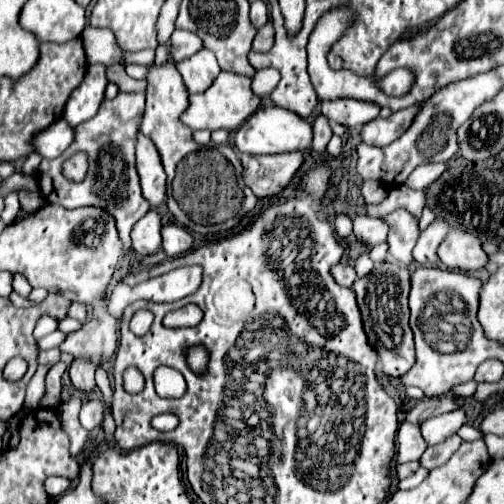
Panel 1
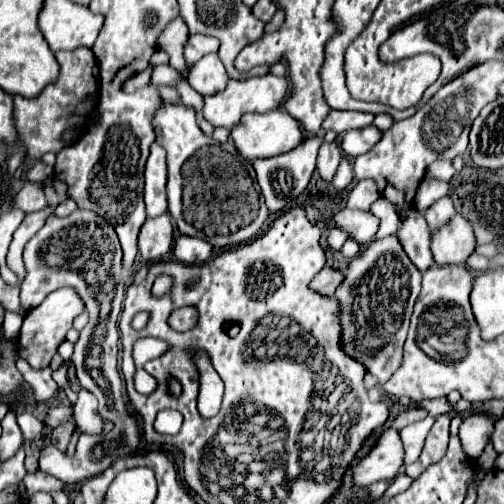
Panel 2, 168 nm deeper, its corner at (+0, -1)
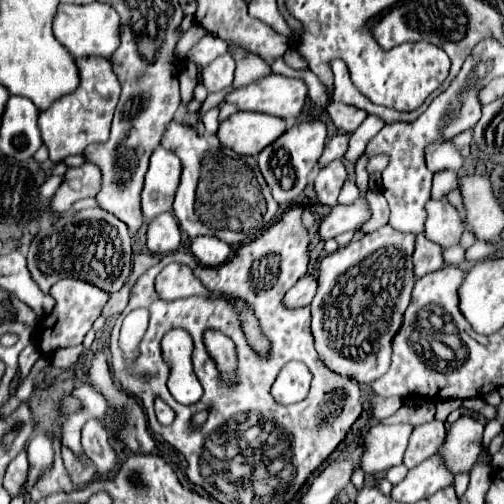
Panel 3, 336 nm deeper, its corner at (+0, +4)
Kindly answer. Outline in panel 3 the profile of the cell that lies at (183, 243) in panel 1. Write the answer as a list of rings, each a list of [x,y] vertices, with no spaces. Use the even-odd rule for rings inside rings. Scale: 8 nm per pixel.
[[[199,236],[191,240],[191,252],[205,266],[219,266],[231,256],[231,246],[215,236]]]

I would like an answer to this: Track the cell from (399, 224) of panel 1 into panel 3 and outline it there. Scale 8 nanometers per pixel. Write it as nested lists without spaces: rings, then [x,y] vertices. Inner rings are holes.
[[[417,234],[415,240],[415,254],[413,254],[413,264],[415,264],[415,276],[421,278],[429,272],[435,272],[443,266],[443,256],[441,256],[441,248],[427,240],[425,234]]]

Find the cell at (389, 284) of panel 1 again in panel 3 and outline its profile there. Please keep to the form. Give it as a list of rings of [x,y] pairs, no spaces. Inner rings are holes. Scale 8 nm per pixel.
[[[383,226],[371,234],[365,234],[363,238],[351,240],[351,244],[321,260],[317,276],[319,290],[311,302],[311,330],[321,360],[337,374],[347,374],[357,382],[373,382],[391,366],[391,340],[403,324],[403,312],[411,302],[411,292],[417,280],[411,262],[413,244],[415,234],[403,234],[395,232],[391,226]]]

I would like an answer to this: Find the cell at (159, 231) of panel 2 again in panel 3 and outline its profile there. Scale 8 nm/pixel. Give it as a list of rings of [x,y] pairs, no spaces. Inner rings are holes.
[[[171,212],[159,214],[155,220],[147,222],[147,250],[151,254],[165,256],[175,252],[181,242],[181,232],[175,216]]]

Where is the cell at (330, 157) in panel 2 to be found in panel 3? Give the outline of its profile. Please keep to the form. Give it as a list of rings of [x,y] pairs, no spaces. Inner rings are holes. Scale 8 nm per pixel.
[[[333,160],[331,164],[319,168],[315,178],[315,192],[319,200],[327,206],[335,206],[345,178],[347,178],[347,170],[341,160]]]

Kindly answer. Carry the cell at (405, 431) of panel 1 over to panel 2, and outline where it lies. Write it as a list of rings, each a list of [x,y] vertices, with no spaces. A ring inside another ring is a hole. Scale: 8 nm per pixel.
[[[387,427],[373,445],[373,449],[363,459],[359,459],[357,465],[353,467],[353,485],[361,489],[361,487],[369,487],[375,481],[391,481],[401,471],[401,467],[403,467],[403,443],[399,441],[399,431]]]

